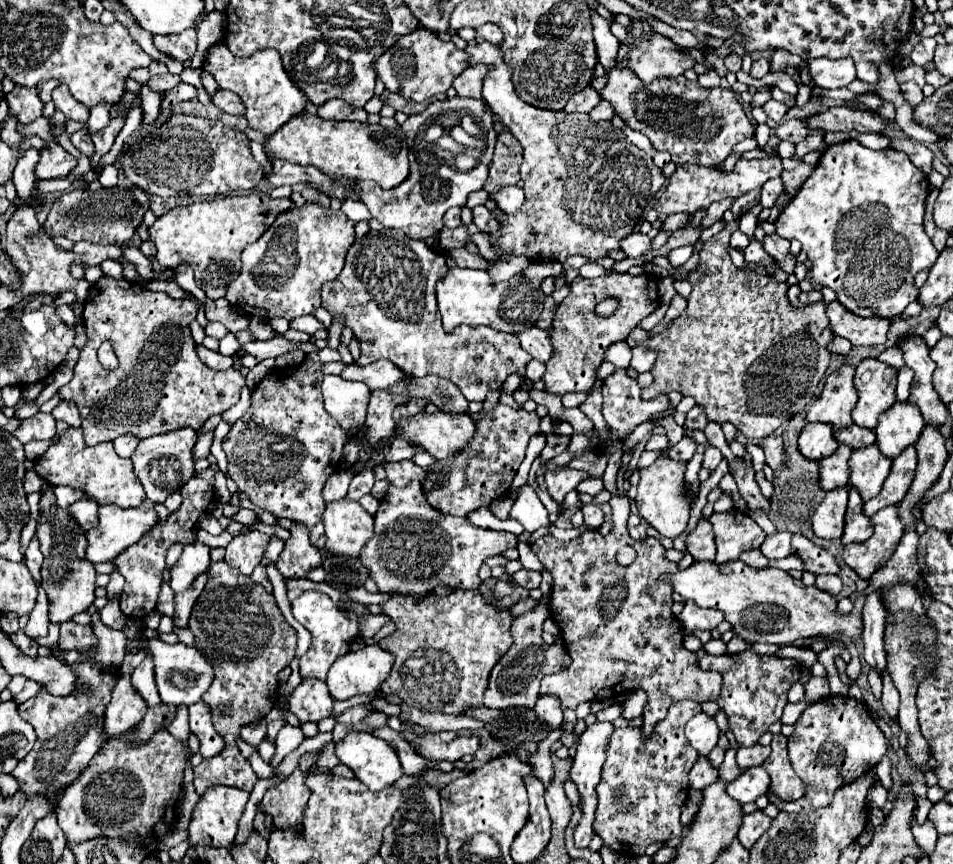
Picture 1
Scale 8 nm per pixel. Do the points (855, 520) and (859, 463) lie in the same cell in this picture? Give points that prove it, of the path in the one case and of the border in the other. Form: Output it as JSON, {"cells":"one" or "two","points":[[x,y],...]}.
{"cells":"two","points":[[851,487],[856,488],[856,490],[860,493],[861,499],[865,503]]}

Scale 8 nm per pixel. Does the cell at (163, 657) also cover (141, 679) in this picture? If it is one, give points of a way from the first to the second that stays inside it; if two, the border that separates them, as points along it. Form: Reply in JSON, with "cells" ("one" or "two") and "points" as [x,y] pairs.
{"cells":"two","points":[[147,640],[147,647],[149,653],[151,653],[151,657],[154,663],[155,681],[159,690],[161,703]]}

